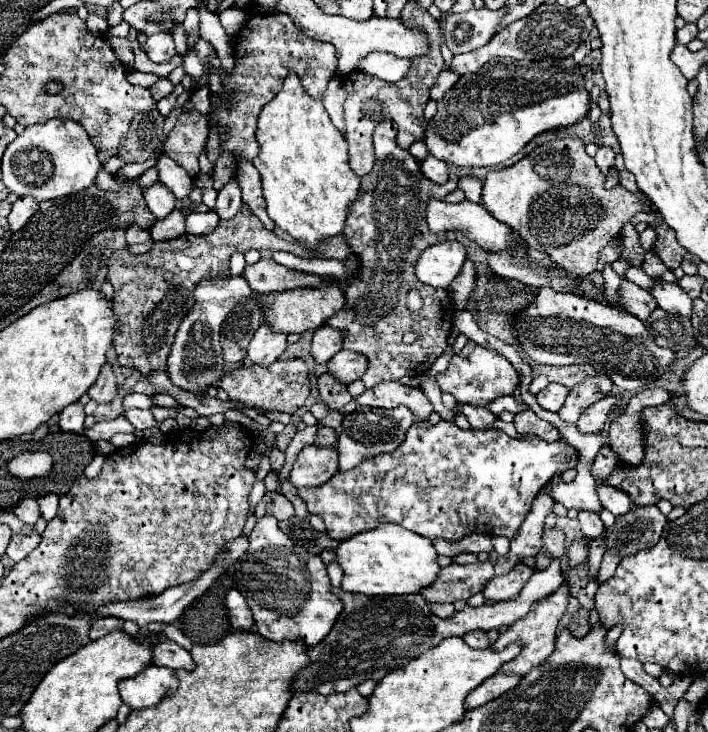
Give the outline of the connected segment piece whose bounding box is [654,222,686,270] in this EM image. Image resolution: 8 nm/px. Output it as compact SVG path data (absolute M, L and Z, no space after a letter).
M664 222L654 226L656 234L658 234L658 240L654 244L654 250L656 254L662 258L662 262L666 264L668 270L674 270L680 266L682 262L682 256L686 254L686 248L682 248L674 236L674 230L668 228Z

